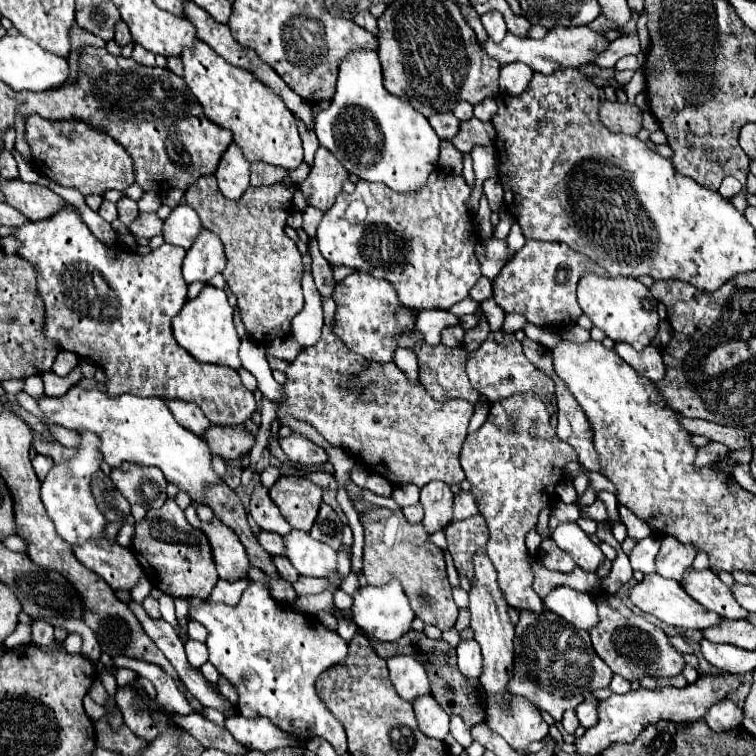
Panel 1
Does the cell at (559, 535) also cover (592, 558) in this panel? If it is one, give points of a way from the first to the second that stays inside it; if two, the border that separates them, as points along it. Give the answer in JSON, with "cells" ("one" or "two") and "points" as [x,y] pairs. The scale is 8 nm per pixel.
{"cells":"one","points":[[577,542]]}

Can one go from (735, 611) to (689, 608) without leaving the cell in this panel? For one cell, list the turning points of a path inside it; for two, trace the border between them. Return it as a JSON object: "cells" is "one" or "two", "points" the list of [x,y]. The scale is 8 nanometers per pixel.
{"cells":"two","points":[[683,586],[684,590],[696,602],[708,608],[708,610],[725,617],[725,619]]}

